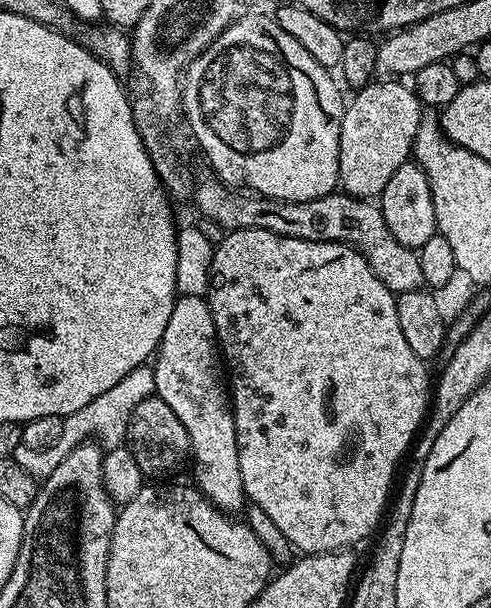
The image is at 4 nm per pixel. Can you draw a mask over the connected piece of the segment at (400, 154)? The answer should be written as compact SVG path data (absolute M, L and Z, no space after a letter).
M392 78L371 81L343 109L338 177L345 193L367 200L379 197L393 172L411 157L424 107L413 89L400 82Z

